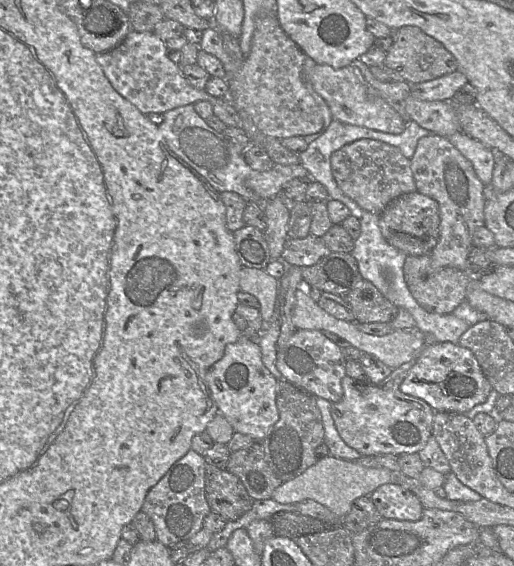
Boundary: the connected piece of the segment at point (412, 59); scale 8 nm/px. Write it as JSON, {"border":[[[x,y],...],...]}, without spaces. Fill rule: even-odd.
{"border":[[[416,26],[395,30],[395,41],[386,53],[384,65],[398,73],[405,81],[419,84],[458,70],[455,57],[445,46]]]}

